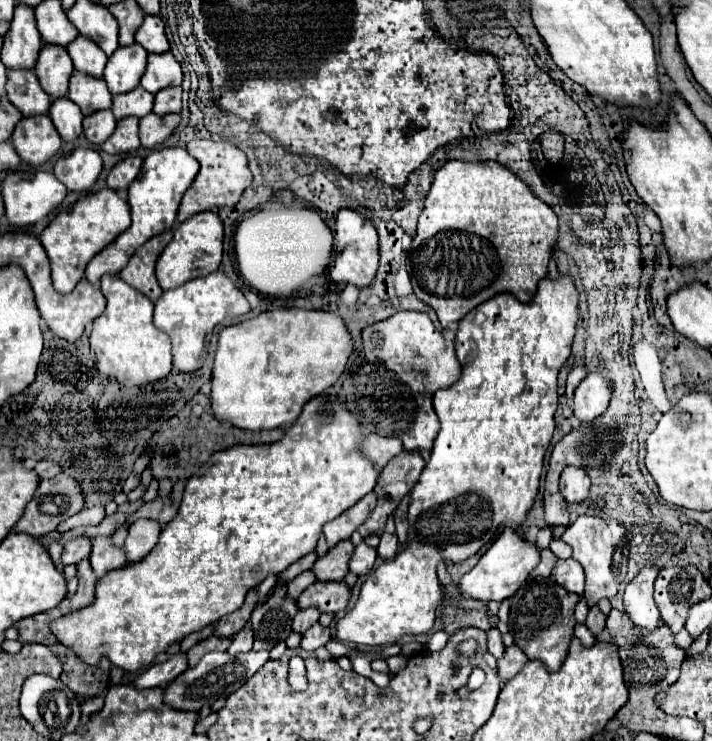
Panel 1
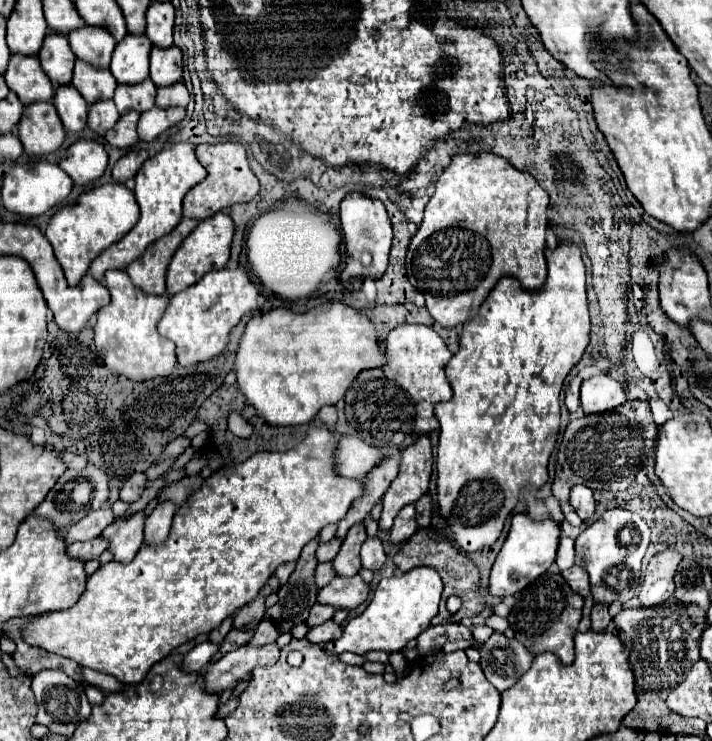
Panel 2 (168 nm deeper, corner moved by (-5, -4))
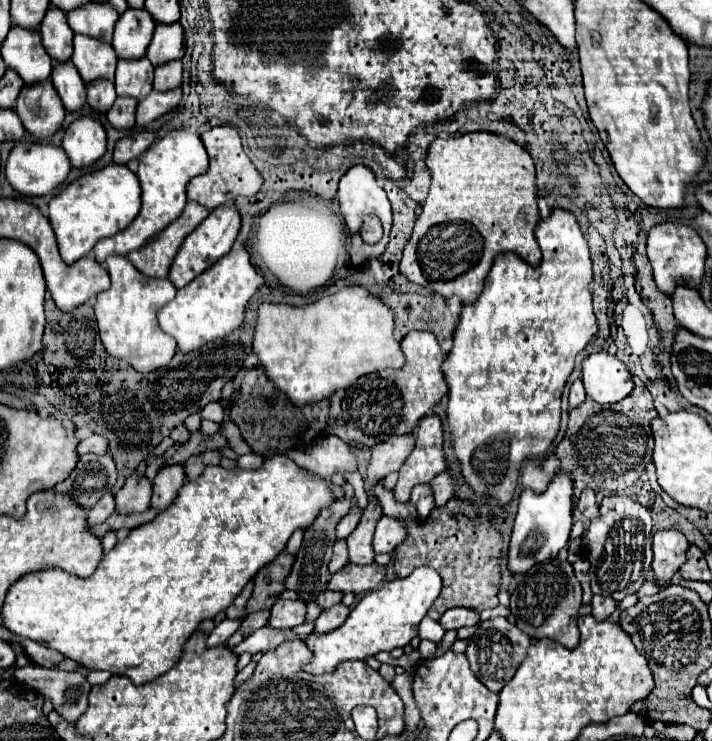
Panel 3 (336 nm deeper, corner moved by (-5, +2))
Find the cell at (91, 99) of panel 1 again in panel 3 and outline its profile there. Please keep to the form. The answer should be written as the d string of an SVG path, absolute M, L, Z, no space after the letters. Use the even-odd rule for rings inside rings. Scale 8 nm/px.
M75 35L73 47L75 51L71 63L75 65L85 83L115 77L117 59L111 45L99 43L97 39L89 39L85 35Z

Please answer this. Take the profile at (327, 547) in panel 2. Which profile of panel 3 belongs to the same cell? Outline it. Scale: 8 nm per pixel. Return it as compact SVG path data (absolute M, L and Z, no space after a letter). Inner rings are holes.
M349 511L349 515L345 515L345 517L339 521L337 529L335 529L335 531L337 531L337 539L347 539L349 533L357 527L359 519L361 519L361 511Z

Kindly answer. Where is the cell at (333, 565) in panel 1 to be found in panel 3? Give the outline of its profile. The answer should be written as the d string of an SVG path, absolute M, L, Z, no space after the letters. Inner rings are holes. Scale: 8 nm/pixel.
M369 501L369 507L363 511L357 529L347 537L349 563L355 565L371 565L375 553L371 551L371 535L375 531L375 523L381 517L381 505L377 501Z

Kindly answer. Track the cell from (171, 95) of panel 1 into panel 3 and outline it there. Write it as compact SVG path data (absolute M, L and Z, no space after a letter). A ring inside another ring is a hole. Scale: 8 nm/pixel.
M181 61L169 63L169 67L157 67L153 89L155 91L173 91L173 89L181 87L181 73L183 73Z

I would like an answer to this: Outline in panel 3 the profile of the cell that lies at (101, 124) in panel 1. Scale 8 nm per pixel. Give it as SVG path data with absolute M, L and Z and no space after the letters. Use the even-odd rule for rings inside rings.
M99 79L95 83L87 83L87 103L97 113L107 113L115 103L115 87L109 79Z

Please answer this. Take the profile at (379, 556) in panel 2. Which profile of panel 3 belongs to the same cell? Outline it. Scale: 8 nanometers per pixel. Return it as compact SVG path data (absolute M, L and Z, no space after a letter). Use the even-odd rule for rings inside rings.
M381 517L373 535L373 551L375 553L391 553L395 545L399 545L405 539L405 527L399 523L399 519L393 517Z

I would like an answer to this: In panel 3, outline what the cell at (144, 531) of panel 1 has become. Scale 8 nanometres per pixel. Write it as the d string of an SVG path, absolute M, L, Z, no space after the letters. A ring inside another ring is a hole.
M181 465L163 467L155 477L151 509L157 513L169 509L173 505L173 501L177 499L177 493L183 487L183 483L185 483L185 473L183 473Z

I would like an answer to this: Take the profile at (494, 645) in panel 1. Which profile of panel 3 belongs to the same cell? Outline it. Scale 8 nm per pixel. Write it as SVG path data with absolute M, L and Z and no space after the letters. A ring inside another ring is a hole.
M455 607L445 611L443 617L439 619L441 627L445 631L449 629L459 629L459 627L471 627L475 626L479 622L479 613L473 611L473 609L467 609L463 607Z

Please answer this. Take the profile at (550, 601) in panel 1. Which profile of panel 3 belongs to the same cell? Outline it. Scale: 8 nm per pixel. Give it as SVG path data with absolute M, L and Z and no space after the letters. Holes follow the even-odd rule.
M551 559L547 563L539 563L535 565L531 571L527 571L521 581L517 583L515 591L511 593L511 615L515 615L517 619L517 627L527 633L533 641L539 639L553 639L559 641L563 647L567 649L575 649L579 643L579 629L577 629L577 617L579 617L579 607L581 607L581 585L573 575L573 567L569 561L559 561L559 559Z

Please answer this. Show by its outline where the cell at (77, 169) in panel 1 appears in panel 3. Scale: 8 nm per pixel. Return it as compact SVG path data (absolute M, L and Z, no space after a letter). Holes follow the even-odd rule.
M81 117L73 121L63 137L63 149L73 167L89 167L105 153L105 129L99 121L91 117Z

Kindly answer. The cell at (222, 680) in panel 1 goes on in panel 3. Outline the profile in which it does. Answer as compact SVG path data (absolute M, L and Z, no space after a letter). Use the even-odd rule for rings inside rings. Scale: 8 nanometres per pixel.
M261 627L255 633L251 633L249 637L245 637L237 647L233 647L235 655L241 653L259 653L259 651L271 651L275 647L279 647L283 641L295 639L295 633L291 629L273 629L273 627Z

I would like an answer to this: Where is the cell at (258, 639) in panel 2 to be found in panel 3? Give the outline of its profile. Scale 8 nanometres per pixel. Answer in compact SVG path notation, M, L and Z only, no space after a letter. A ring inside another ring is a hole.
M279 599L271 607L271 617L269 617L267 627L291 629L295 625L301 625L303 621L305 621L305 603L289 601L289 599Z

